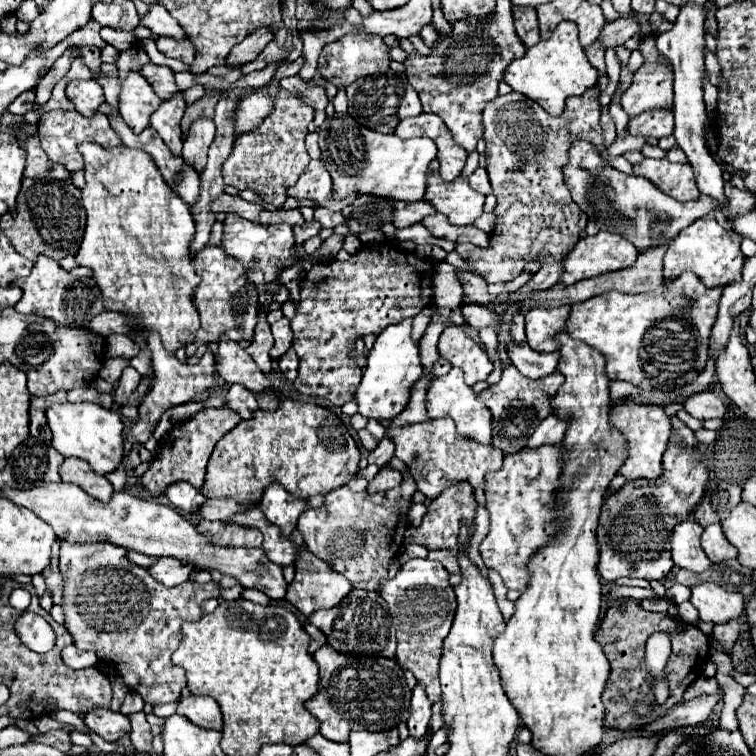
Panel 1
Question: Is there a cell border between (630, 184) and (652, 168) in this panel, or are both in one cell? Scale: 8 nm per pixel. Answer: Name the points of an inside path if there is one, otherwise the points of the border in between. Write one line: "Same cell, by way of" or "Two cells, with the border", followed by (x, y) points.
Two cells, with the border (633, 174), (645, 177), (648, 181), (654, 183), (662, 193), (669, 195), (672, 199), (676, 199), (676, 201), (693, 201), (699, 199), (701, 194)

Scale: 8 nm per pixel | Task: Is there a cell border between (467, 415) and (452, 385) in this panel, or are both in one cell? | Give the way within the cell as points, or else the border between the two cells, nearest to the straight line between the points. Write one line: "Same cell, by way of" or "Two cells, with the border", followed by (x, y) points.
Same cell, by way of (462, 399)

